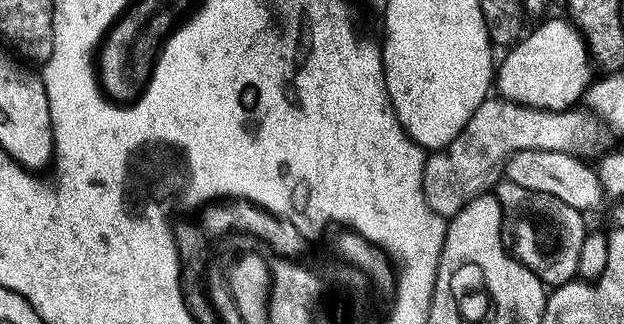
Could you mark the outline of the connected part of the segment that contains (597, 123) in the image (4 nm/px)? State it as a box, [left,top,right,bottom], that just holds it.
[424,98,606,218]

